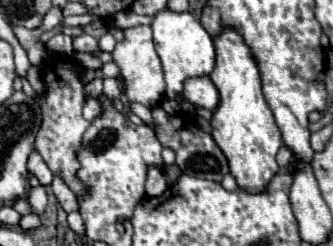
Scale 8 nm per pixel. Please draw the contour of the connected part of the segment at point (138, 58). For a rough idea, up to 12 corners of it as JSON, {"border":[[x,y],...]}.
{"border":[[151,26],[125,30],[113,50],[123,102],[157,106],[165,94]]}

